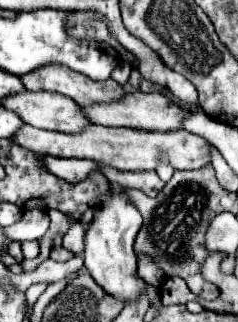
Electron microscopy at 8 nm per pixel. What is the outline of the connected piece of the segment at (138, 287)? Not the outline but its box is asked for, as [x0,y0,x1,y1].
[84,195,160,303]

